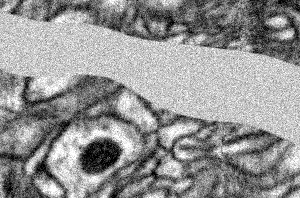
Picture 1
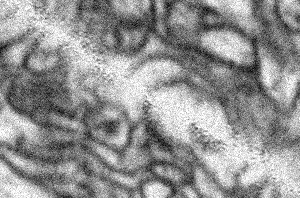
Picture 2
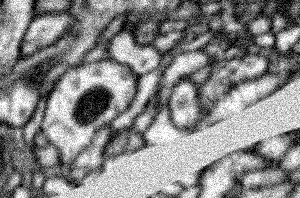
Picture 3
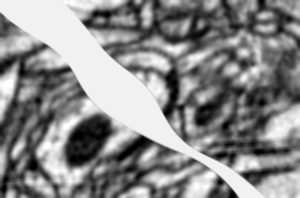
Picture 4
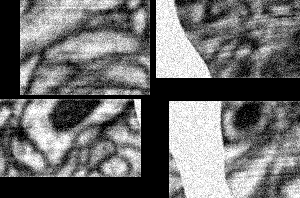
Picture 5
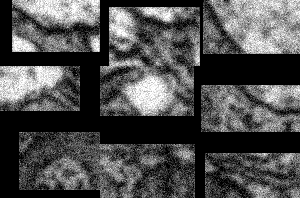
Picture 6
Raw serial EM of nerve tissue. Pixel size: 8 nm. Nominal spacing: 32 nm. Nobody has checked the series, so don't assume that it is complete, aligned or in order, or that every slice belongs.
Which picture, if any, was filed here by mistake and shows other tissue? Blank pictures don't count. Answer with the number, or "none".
6

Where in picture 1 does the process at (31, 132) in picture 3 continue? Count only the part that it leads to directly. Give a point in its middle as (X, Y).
(31, 164)

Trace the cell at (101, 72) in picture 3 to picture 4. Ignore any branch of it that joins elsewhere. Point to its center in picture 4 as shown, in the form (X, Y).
(79, 136)

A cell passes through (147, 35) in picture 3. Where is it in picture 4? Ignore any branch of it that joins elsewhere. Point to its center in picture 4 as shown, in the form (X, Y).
(180, 27)

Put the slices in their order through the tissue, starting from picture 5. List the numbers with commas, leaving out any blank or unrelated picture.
5, 4, 2, 1, 3

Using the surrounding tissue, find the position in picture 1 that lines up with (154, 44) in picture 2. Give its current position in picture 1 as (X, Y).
(137, 27)

